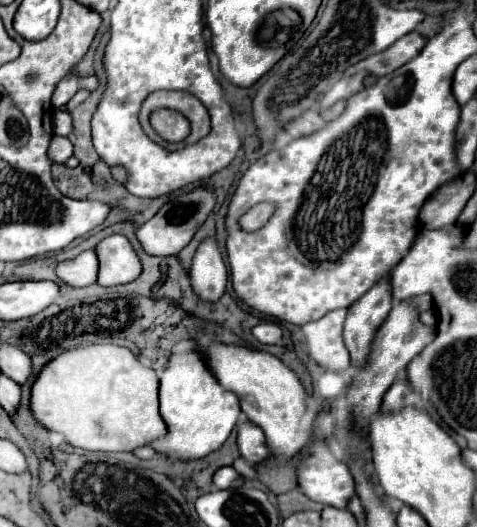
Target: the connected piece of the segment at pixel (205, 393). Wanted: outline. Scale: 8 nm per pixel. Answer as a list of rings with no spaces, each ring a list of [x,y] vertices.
[[[194,348],[176,352],[170,356],[170,364],[160,378],[160,414],[168,426],[168,432],[160,440],[154,440],[152,448],[168,460],[196,460],[196,458],[208,456],[210,452],[218,450],[226,442],[226,438],[230,436],[232,428],[238,422],[240,402],[238,402],[236,394],[222,390],[222,386],[218,386],[216,378],[210,374],[210,370],[204,364],[206,362]]]

